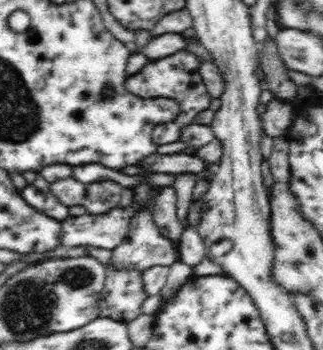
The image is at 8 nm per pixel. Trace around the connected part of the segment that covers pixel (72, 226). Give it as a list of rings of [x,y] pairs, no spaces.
[[[151,187],[150,197],[145,204],[131,204],[125,209],[114,208],[103,216],[90,214],[80,217],[69,217],[60,222],[62,236],[60,245],[63,247],[79,247],[79,245],[115,249],[127,237],[130,219],[141,209],[149,209],[153,213],[153,201],[158,189]]]

